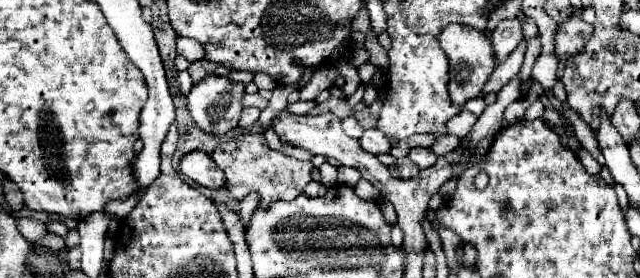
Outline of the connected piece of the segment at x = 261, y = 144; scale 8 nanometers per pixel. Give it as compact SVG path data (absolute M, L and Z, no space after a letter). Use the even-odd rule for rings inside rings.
M261 131L243 133L237 139L227 139L211 153L211 157L225 173L227 189L231 191L231 195L235 199L241 199L249 191L259 191L259 195L261 195L259 207L267 207L267 203L271 203L275 199L291 201L297 195L301 195L305 185L311 181L311 167L313 167L311 161L297 161L279 151L269 149ZM245 135L249 135L249 137L245 137Z

